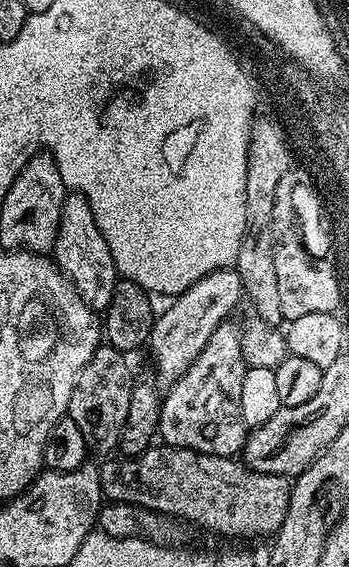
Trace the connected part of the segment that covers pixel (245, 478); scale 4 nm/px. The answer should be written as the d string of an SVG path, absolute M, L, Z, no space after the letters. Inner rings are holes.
M164 443L154 444L138 457L118 458L100 466L101 492L110 502L152 509L225 537L272 538L287 515L290 482L270 473L255 473L240 460Z

